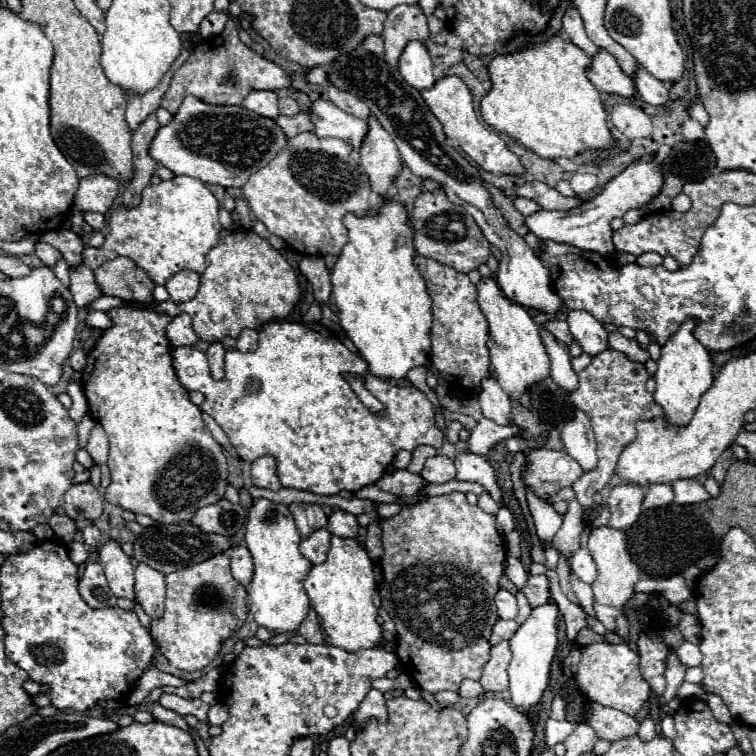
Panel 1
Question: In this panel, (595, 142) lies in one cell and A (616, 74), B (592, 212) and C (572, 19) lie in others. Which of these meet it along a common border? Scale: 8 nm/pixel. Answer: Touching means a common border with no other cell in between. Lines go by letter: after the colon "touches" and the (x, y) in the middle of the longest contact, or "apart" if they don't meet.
A: touches (588, 78)
B: apart
C: touches (575, 44)

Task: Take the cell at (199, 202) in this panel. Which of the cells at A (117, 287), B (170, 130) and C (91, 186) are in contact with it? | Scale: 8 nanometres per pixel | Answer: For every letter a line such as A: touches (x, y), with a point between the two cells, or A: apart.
A: touches (133, 261)
B: touches (194, 178)
C: touches (111, 208)

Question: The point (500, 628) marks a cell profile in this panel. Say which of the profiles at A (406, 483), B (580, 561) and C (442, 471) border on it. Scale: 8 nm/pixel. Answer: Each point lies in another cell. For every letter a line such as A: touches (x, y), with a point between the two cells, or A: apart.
A: apart
B: apart
C: apart

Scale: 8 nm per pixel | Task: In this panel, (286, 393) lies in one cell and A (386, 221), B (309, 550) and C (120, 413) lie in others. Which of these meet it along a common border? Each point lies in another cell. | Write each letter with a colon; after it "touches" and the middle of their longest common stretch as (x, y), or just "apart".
A: touches (370, 371)
B: apart
C: touches (176, 373)

